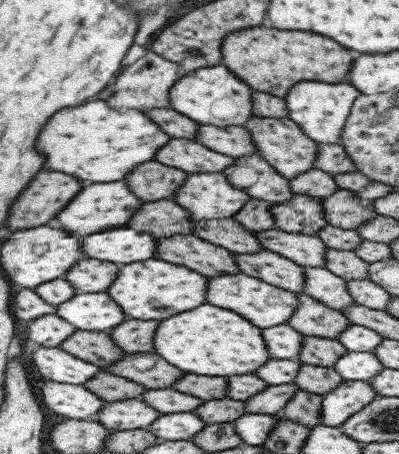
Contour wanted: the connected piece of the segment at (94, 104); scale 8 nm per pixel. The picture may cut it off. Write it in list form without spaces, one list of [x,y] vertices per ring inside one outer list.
[[[100,99],[85,102],[56,112],[36,138],[36,148],[46,156],[46,170],[72,174],[88,182],[114,182],[130,174],[134,166],[152,160],[154,152],[171,139],[142,112],[116,112]]]

